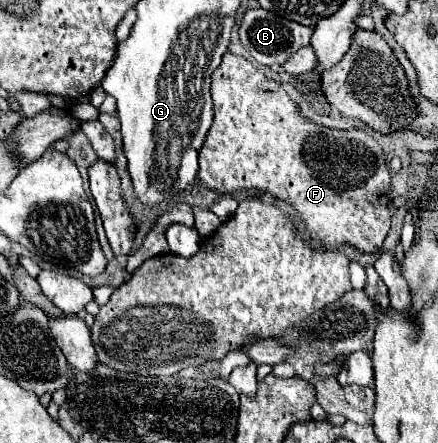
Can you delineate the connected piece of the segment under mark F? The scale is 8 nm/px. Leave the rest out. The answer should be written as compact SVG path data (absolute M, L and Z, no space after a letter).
M225 53L221 65L215 69L211 97L215 119L199 153L199 181L203 185L217 195L259 189L277 201L285 201L299 213L309 239L321 247L339 249L341 245L353 245L361 253L381 249L391 225L391 169L385 165L385 153L375 137L361 129L341 131L305 119L281 83L269 79L249 59L233 53Z

